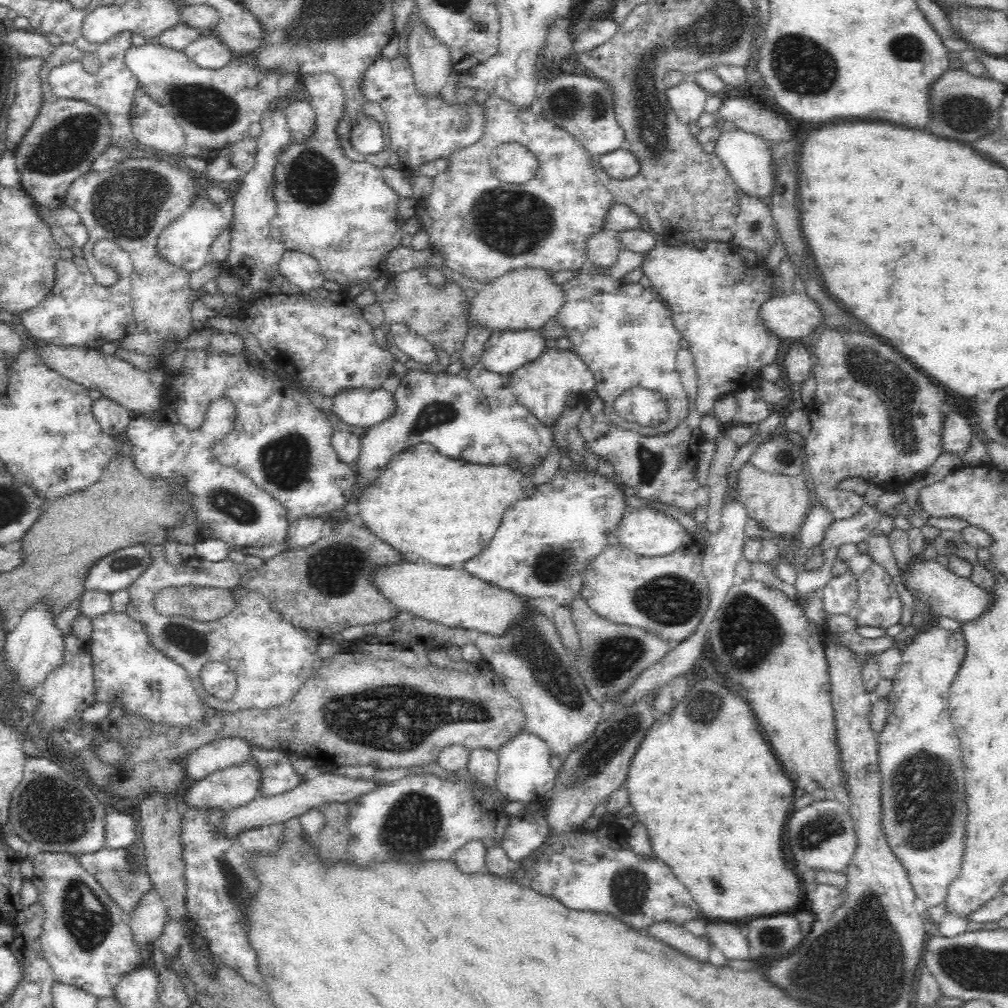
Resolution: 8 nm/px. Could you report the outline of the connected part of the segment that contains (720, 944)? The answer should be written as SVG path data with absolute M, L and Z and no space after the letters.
M730 922L706 924L706 935L714 947L723 950L729 960L750 960L750 943L738 926Z

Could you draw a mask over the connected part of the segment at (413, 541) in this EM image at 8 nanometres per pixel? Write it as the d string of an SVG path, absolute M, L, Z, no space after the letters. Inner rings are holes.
M420 443L394 453L382 472L378 472L370 484L366 481L361 486L362 492L354 509L359 513L364 526L398 551L412 552L420 560L441 567L462 567L490 542L504 508L512 500L529 497L534 487L524 467L512 464L470 464L440 454L434 445Z

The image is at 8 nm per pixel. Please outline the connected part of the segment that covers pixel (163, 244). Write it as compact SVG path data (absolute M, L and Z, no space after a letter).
M228 195L222 202L212 202L210 196L196 196L190 207L160 234L157 247L161 254L179 268L194 272L206 265L208 249L214 240L231 225L235 197Z

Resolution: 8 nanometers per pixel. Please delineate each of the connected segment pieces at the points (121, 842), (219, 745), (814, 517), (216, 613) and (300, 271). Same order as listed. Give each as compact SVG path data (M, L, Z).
M108 809L104 820L104 847L117 849L130 846L137 839L134 821L127 812Z
M240 736L216 738L186 756L184 770L192 781L197 781L219 768L241 763L250 753L251 745Z
M813 503L807 518L796 535L806 550L816 552L822 548L826 530L833 522L833 516L830 516L825 508Z
M200 585L166 587L156 593L154 610L169 617L186 617L211 624L226 616L235 603L229 592Z
M285 250L279 272L303 291L320 288L325 283L320 262L309 252Z

